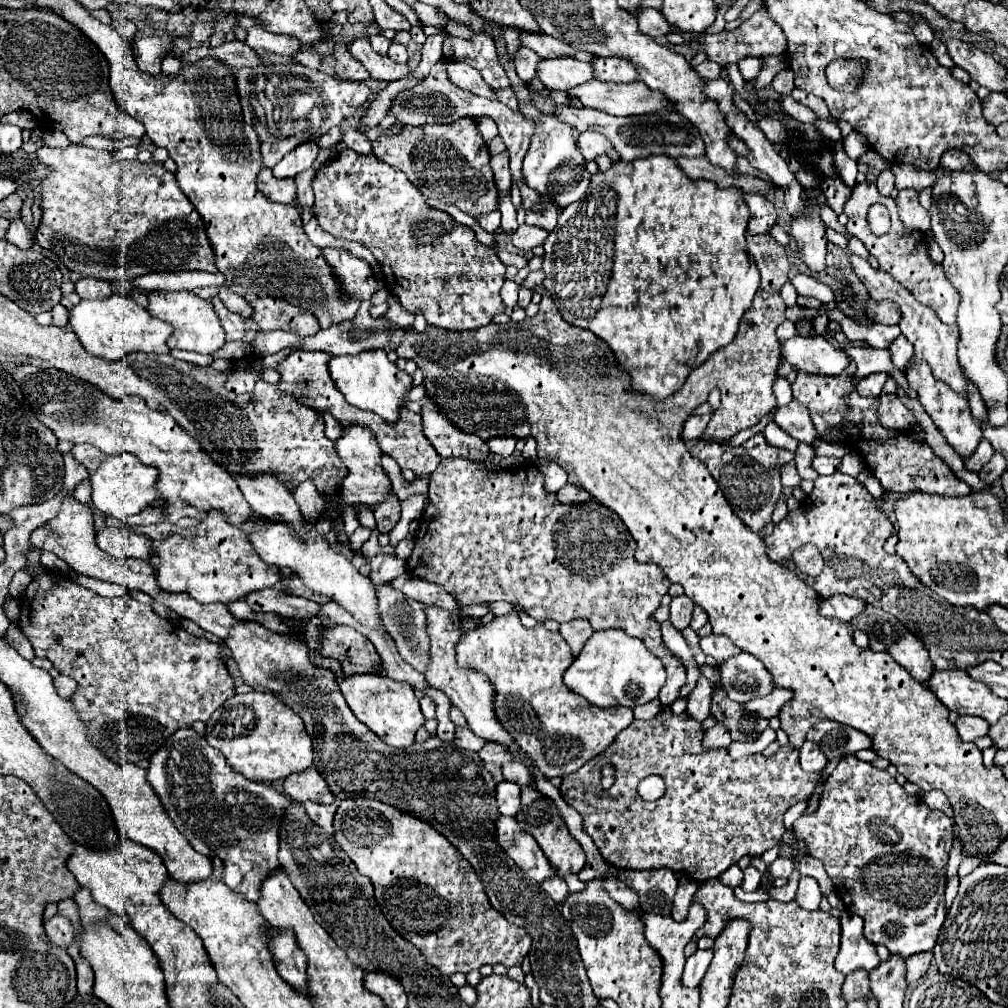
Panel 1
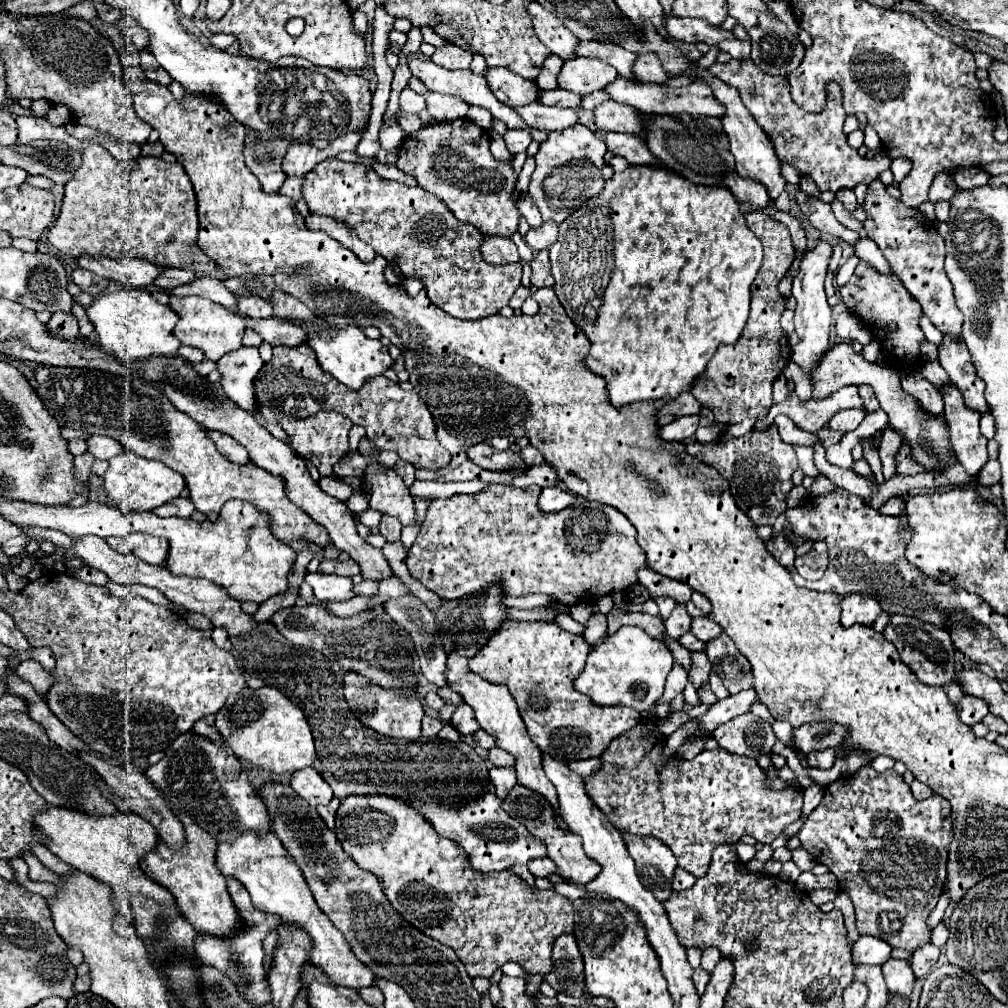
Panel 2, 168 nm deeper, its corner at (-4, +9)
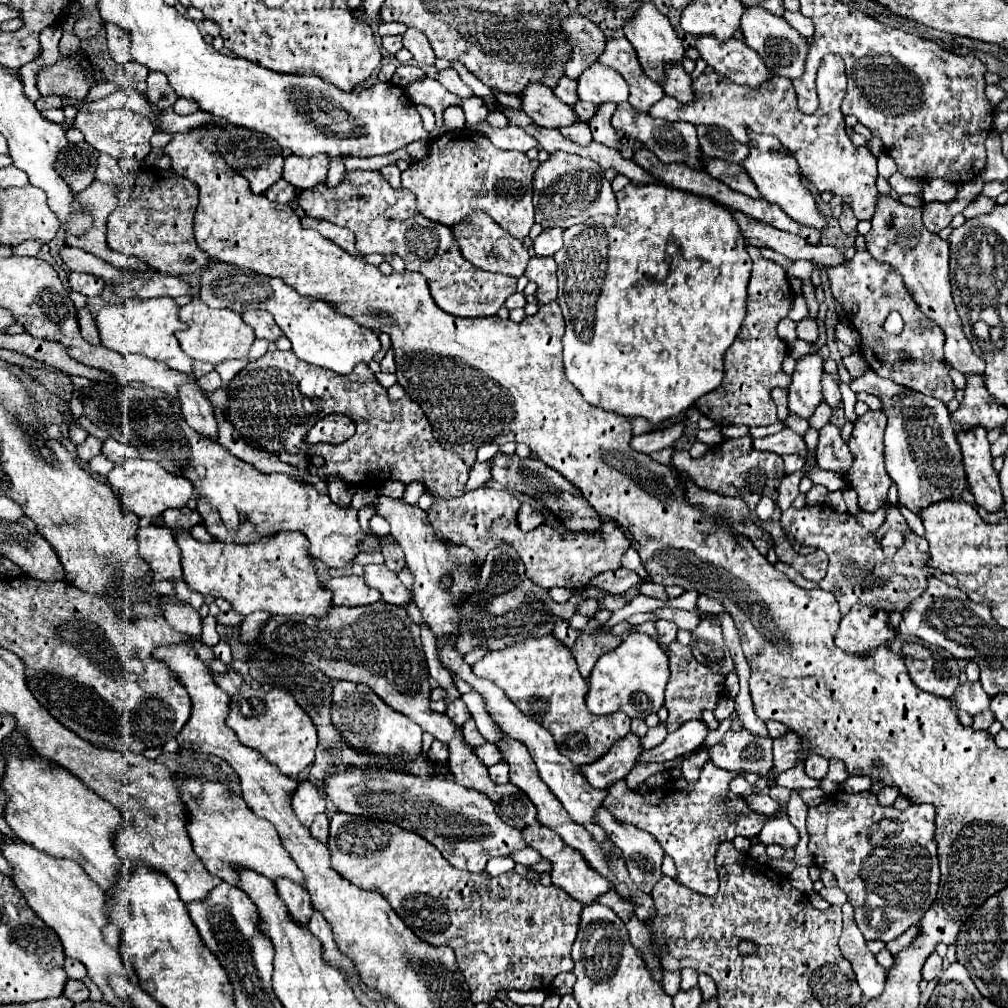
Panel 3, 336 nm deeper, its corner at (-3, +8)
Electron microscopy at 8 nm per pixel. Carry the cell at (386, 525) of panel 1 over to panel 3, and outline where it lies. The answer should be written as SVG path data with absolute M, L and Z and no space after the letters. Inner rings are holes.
M383 537L383 549L381 549L383 557L385 557L385 565L393 571L399 573L405 567L405 557L403 551L399 549L399 545L395 545L393 537Z

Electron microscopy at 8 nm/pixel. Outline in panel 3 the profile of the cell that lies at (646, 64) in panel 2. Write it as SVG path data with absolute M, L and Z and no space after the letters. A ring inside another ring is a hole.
M669 65L667 67L667 77L665 77L665 83L663 83L663 91L669 97L675 97L681 103L691 103L695 99L691 83L693 83L693 79L691 79L691 75L687 75L683 71L683 67Z

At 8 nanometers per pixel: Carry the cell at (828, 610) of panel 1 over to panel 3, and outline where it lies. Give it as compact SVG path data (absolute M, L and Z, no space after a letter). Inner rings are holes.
M855 605L839 623L835 645L849 655L871 655L877 647L889 647L897 631L889 625L889 613L877 607Z

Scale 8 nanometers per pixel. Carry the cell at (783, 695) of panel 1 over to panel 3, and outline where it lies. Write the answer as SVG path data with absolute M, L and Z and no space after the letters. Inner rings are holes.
M687 721L687 725L681 725L675 733L669 733L661 745L643 751L637 757L637 763L673 761L679 755L699 747L705 741L707 735L709 735L709 729L703 721Z

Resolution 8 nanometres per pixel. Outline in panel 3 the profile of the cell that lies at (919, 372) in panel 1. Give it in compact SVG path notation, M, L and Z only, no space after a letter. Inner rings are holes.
M975 429L975 433L957 433L959 445L963 451L963 463L967 473L969 489L975 497L975 503L989 513L1003 509L1003 495L997 479L997 471L993 469L987 431Z

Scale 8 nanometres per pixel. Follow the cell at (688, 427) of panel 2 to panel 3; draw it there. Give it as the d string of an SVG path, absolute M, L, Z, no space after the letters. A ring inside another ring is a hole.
M675 423L669 429L663 431L653 431L653 433L643 433L631 439L631 447L639 453L653 453L665 447L671 447L679 437L683 435L683 423Z

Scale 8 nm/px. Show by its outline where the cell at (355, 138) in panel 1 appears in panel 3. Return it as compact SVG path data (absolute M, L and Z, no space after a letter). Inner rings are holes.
M387 165L387 167L383 167L383 169L381 169L381 175L389 181L389 185L391 185L393 189L403 189L403 187L401 187L401 171L399 171L397 165Z

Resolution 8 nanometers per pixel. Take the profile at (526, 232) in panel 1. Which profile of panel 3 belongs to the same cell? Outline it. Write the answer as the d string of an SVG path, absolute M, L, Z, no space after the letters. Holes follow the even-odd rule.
M551 227L551 229L541 231L541 235L533 241L535 253L543 255L543 257L555 255L561 247L563 247L563 229L559 229L559 227Z

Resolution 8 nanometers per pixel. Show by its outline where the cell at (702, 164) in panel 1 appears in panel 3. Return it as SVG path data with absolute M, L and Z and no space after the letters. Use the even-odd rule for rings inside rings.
M625 101L623 105L617 105L611 125L617 131L623 131L631 135L633 139L641 141L649 151L653 151L663 163L673 163L673 161L683 161L695 169L701 167L701 151L699 151L699 141L697 141L697 131L693 125L687 125L685 121L669 123L663 119L655 119L649 113L635 113L635 109Z

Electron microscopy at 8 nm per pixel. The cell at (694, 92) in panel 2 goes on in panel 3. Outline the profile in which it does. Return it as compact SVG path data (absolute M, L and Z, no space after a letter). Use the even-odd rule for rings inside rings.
M825 55L819 71L817 71L817 93L819 93L819 109L813 115L805 115L799 111L795 103L795 91L789 79L773 77L763 85L763 89L747 89L745 85L735 85L727 81L727 77L719 73L703 73L697 81L693 81L695 101L691 105L683 105L673 97L663 97L651 107L651 115L665 121L687 121L691 125L719 125L729 129L729 133L741 143L749 147L747 127L753 133L767 133L779 139L783 149L787 149L795 161L799 163L801 175L813 183L813 187L823 193L831 191L833 195L843 197L843 201L853 209L859 221L871 221L875 211L877 193L877 159L863 145L855 147L845 133L845 119L841 115L841 101L847 89L845 63L839 55Z

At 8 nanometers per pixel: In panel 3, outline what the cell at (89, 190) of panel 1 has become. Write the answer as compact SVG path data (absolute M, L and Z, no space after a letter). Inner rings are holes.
M107 155L99 157L95 179L121 187L119 205L107 221L109 249L133 255L145 261L149 267L167 275L195 273L203 269L203 265L207 265L209 255L199 249L193 235L193 219L199 201L195 183L179 177L175 171L129 175L119 167L119 161Z

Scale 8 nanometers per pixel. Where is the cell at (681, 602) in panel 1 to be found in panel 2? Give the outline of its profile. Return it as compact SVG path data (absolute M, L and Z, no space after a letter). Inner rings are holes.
M676 604L676 608L672 610L670 618L664 620L666 624L666 632L670 638L678 640L684 632L690 632L690 624L692 624L692 616L686 610L686 604Z

